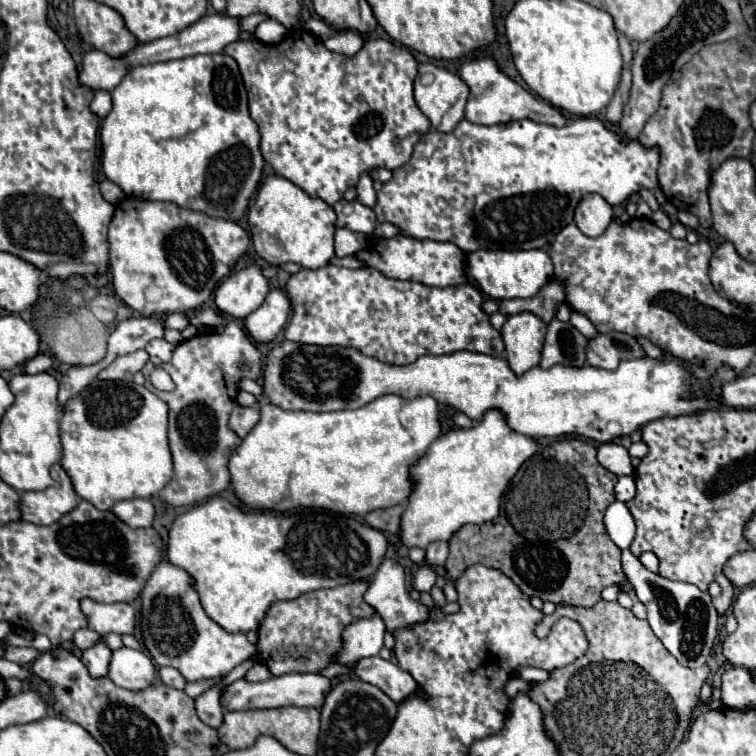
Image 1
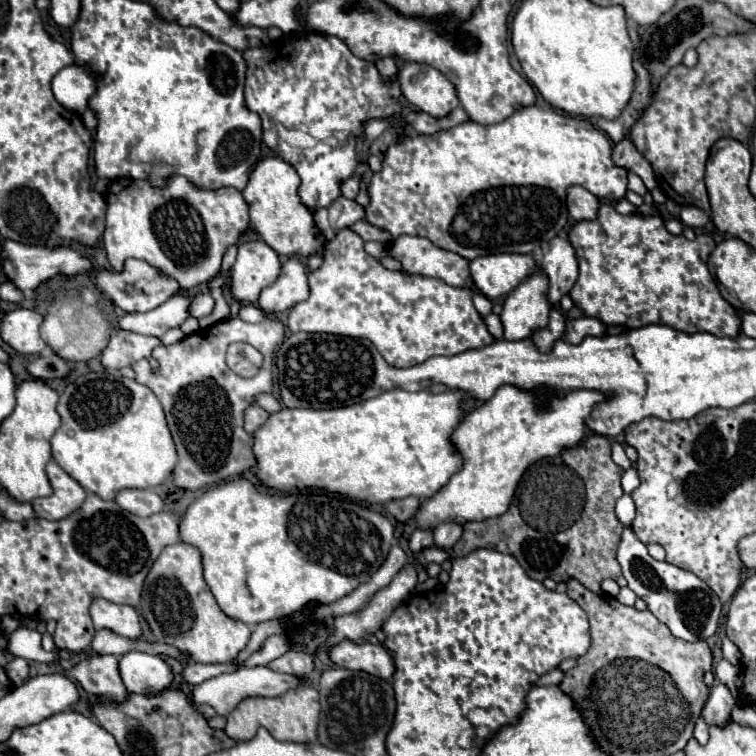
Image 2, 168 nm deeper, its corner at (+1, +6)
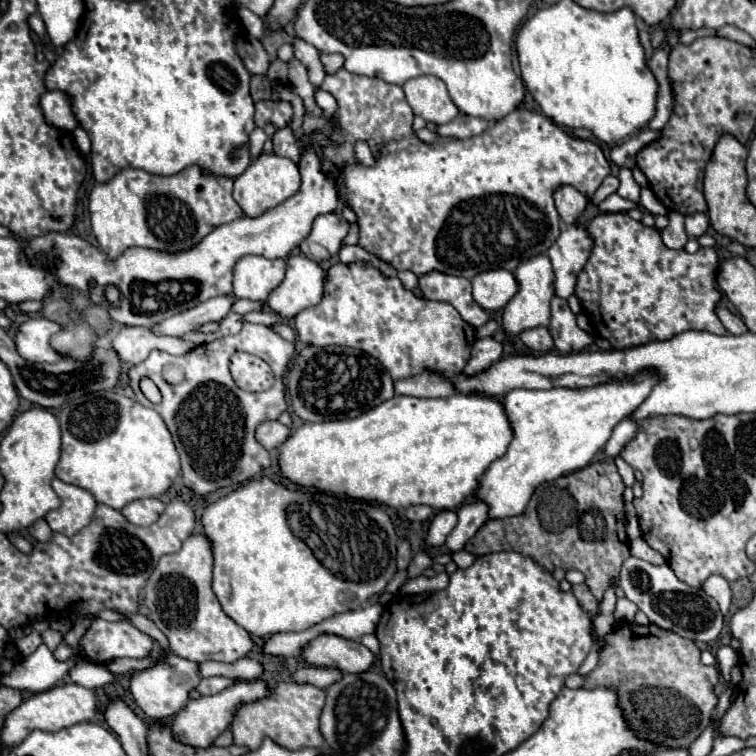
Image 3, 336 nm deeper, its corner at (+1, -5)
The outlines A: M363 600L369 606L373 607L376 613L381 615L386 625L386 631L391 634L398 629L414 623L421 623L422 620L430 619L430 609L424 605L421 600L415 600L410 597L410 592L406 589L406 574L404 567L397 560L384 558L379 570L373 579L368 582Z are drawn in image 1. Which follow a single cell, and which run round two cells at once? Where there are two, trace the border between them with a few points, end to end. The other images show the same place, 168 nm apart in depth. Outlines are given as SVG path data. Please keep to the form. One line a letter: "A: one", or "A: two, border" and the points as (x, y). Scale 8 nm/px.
A: one

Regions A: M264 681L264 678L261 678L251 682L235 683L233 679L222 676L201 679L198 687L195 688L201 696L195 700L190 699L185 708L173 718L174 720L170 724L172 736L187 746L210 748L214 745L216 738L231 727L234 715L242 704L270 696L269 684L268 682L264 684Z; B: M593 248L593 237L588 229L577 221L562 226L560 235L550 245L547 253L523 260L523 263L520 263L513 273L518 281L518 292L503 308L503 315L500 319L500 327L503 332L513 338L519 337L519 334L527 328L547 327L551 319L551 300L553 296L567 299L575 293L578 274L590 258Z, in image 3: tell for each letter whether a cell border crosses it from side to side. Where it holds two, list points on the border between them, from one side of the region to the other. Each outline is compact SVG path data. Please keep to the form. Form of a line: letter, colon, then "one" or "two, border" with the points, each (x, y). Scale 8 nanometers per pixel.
A: two, border (234, 683), (216, 693), (201, 695)
B: two, border (547, 253), (554, 274), (553, 287), (555, 294)

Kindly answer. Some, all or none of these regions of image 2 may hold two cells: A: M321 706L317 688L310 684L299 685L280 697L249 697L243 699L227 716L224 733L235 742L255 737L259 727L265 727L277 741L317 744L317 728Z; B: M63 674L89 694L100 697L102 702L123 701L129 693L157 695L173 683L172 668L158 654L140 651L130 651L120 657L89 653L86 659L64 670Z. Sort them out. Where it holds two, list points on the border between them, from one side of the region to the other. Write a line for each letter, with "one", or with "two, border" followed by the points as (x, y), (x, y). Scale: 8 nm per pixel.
A: one
B: two, border (119, 657), (117, 660), (117, 671), (128, 693)

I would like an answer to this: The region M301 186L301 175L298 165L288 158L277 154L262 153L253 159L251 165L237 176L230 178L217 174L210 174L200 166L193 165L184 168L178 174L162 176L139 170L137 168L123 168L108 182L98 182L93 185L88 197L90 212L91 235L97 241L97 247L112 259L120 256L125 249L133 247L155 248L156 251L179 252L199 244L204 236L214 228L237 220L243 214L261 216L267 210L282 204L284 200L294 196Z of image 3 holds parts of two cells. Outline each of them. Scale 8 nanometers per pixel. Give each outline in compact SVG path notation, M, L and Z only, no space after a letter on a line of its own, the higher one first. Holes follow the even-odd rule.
M262 153L261 156L253 159L251 165L240 176L233 179L233 198L244 214L254 218L294 196L300 186L301 175L295 162L274 153Z
M197 165L188 166L170 176L152 174L137 168L123 168L108 182L96 181L93 187L88 197L91 235L95 237L97 247L112 259L120 256L125 249L133 247L155 248L156 251L167 252L192 248L214 228L237 220L244 214L233 198L233 179L207 173Z

